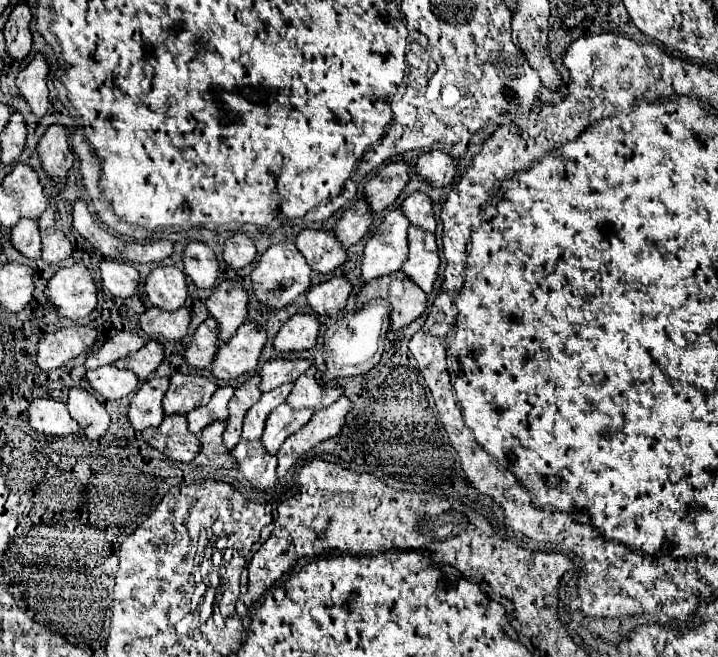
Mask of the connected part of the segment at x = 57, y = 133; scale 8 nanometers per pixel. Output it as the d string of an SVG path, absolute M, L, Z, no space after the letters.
M53 123L37 145L43 169L49 177L57 179L57 189L63 187L67 171L73 167L73 151L69 147L69 129L61 123Z

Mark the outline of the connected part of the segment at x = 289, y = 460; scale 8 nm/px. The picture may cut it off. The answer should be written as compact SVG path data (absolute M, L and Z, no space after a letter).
M341 395L333 405L329 405L327 409L317 411L303 429L299 429L295 435L287 437L285 443L281 445L279 453L277 453L279 477L287 475L287 471L311 447L319 445L325 439L335 437L343 429L343 425L347 423L347 415L351 413L351 409L353 409L351 401L345 395Z

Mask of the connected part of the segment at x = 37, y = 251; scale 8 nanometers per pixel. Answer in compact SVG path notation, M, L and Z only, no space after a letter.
M19 219L17 227L11 229L11 243L29 259L41 257L41 233L37 219Z

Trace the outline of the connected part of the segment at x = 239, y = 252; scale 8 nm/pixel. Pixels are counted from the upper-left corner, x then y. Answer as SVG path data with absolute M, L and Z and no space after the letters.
M235 233L233 237L229 237L223 249L223 259L233 269L251 265L255 261L255 255L257 255L255 243L245 233Z

